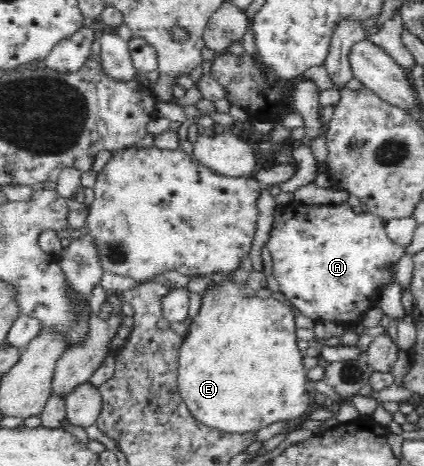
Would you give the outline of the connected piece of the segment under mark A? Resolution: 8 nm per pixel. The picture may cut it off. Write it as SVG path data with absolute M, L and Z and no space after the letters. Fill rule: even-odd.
M294 200L275 207L269 238L263 250L273 257L271 274L279 283L283 299L305 318L316 322L328 320L337 324L356 325L371 304L393 285L395 267L404 256L405 248L392 242L385 229L386 220L367 210L356 214L349 205L305 203Z

